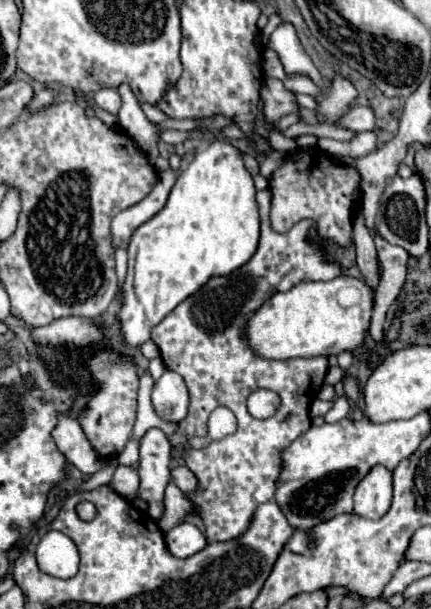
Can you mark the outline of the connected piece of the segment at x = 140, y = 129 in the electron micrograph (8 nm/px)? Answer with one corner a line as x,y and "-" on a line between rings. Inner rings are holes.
120,86
118,92
122,96
122,108
118,112
118,120
122,128
132,136
136,146
140,146
140,150
144,150
144,154
148,154
148,160
154,164
158,156
160,128
146,118
136,96
132,94
132,90
128,90
128,86

